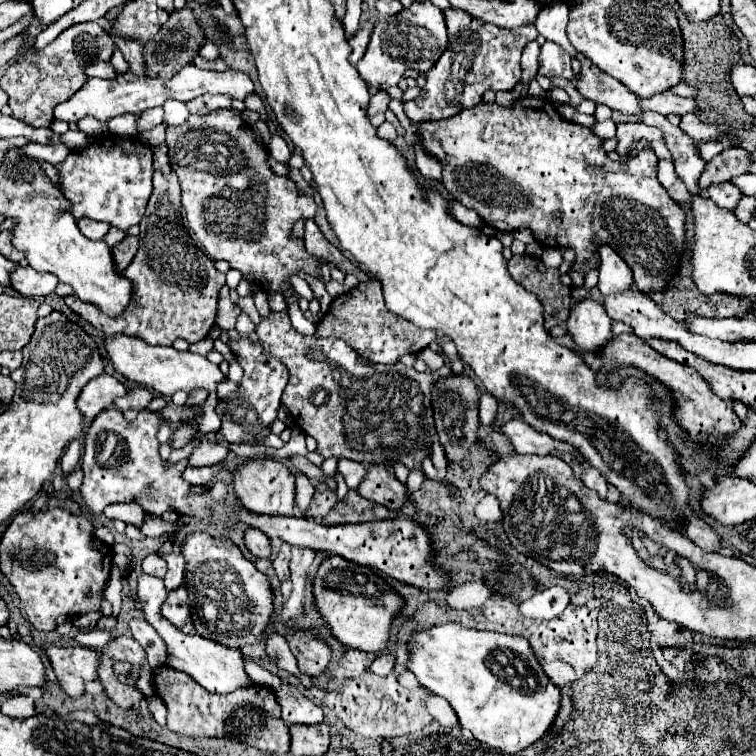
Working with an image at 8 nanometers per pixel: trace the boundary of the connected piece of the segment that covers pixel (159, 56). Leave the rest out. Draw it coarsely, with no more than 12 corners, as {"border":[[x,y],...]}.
{"border":[[174,10],[144,46],[150,78],[174,76],[200,52],[204,30]]}

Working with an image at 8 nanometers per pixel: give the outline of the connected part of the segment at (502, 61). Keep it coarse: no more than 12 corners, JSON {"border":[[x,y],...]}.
{"border":[[444,10],[450,46],[404,102],[416,124],[512,90],[534,26]]}

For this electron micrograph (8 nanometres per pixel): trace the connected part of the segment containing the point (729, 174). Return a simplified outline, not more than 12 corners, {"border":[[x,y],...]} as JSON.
{"border":[[740,146],[714,156],[700,188],[750,172],[750,152]]}

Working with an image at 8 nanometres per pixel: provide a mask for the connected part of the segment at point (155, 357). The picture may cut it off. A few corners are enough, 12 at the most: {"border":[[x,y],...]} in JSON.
{"border":[[106,338],[114,370],[162,396],[226,380],[206,356]]}

